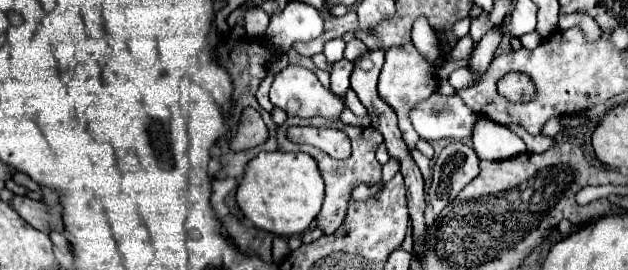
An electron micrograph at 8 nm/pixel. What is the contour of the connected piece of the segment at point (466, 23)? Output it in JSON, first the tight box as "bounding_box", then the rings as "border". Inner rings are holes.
{"bounding_box":[450,17,472,39],"border":[[[470,17],[456,21],[456,23],[450,27],[450,33],[452,33],[456,39],[462,39],[462,37],[466,37],[466,35],[468,35],[468,31],[470,31],[470,21],[472,21]]]}

